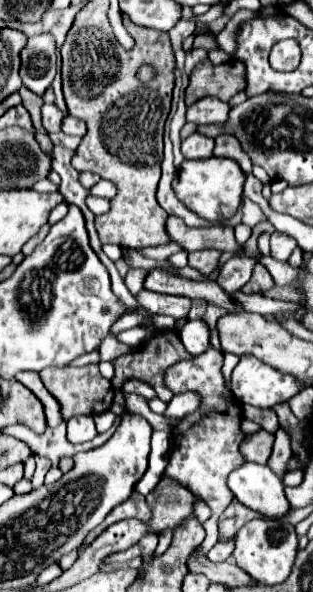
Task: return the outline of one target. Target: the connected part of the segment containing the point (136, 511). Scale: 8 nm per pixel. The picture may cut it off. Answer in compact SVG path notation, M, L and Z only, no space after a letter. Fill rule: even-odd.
M132 496L130 500L126 500L126 502L122 502L120 506L116 506L106 518L104 518L104 522L98 526L98 528L94 528L88 536L86 536L86 540L84 540L84 546L82 548L86 548L100 532L104 532L110 524L114 524L114 522L118 522L118 520L124 520L124 518L138 518L138 520L142 520L142 522L150 522L150 508L146 506L146 502L144 502L144 498L140 500L142 496Z

